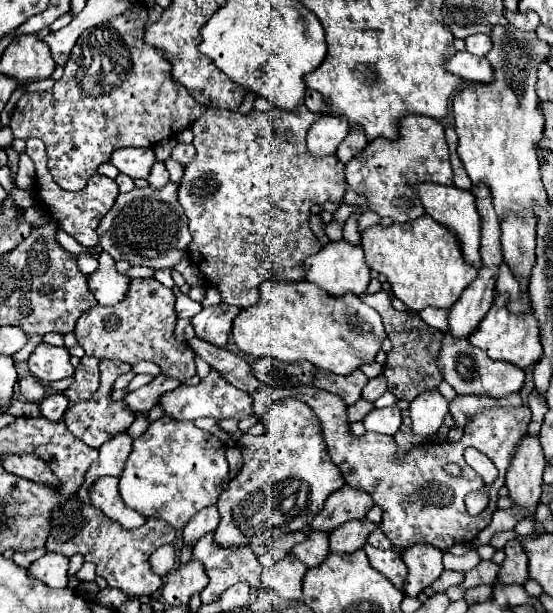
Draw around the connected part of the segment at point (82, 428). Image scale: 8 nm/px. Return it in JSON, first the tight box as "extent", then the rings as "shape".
{"extent":[64,359,134,449],"shape":[[[102,359],[100,361],[100,389],[92,395],[92,399],[72,405],[66,415],[64,415],[64,423],[68,425],[68,429],[80,437],[84,443],[88,443],[90,447],[100,449],[106,441],[110,441],[112,437],[116,437],[116,433],[124,433],[132,423],[134,423],[134,413],[130,413],[128,409],[124,409],[122,403],[114,403],[110,399],[110,391],[112,391],[112,383],[116,377],[120,377],[122,373],[128,373],[130,365],[122,363],[122,361],[110,361],[110,359]]]}

